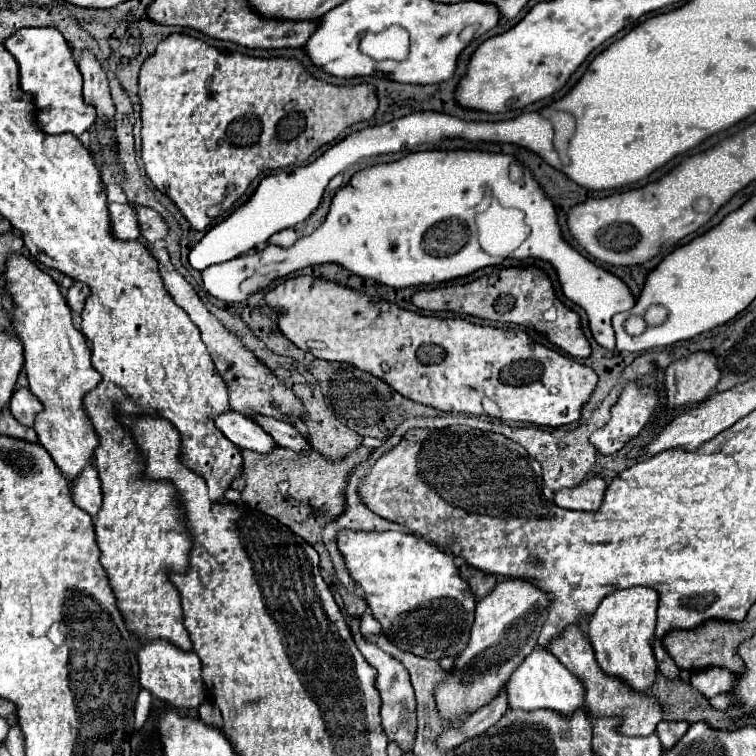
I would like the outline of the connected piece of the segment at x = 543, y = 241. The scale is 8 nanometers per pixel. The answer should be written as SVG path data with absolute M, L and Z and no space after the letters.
M422 150L412 152L396 162L390 164L378 164L372 168L364 168L352 176L352 180L340 188L330 204L330 212L320 228L316 228L310 236L300 238L290 248L280 246L266 246L262 252L246 254L242 258L236 258L234 262L222 262L222 266L210 266L202 272L202 282L206 292L210 292L214 298L224 302L242 302L248 296L248 290L244 290L244 282L250 278L258 278L256 292L264 290L268 284L272 284L276 278L284 278L296 270L302 270L306 266L334 262L356 276L376 280L380 284L392 286L392 288L406 288L406 286L418 286L418 284L432 284L432 282L446 282L454 280L458 276L466 276L474 270L480 270L484 266L492 266L492 256L486 254L478 242L478 228L476 228L476 214L484 212L492 198L498 198L498 202L504 208L518 208L526 214L526 224L532 228L530 236L520 244L520 258L542 258L548 260L560 278L562 292L568 300L576 302L584 308L588 314L590 330L594 340L608 348L616 348L616 334L612 330L612 316L618 312L628 312L636 298L632 296L626 282L612 272L596 266L586 256L582 256L574 246L570 246L560 230L558 214L554 208L554 202L544 194L542 186L534 180L534 176L524 174L520 180L510 180L508 168L516 162L510 154L496 154L496 152L484 152L484 150Z

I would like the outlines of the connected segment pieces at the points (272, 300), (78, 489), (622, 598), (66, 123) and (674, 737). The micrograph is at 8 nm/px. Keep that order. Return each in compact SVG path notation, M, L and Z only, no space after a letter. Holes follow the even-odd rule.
M294 276L278 284L264 296L266 304L278 308L282 318L278 322L282 334L292 340L298 348L312 352L316 358L330 362L348 362L360 370L372 372L374 376L386 380L396 392L404 398L410 398L418 404L432 406L442 412L460 414L468 412L482 416L482 400L490 398L498 404L502 420L510 422L530 422L536 426L564 426L576 422L582 414L584 404L592 398L592 392L598 384L598 376L590 366L578 364L576 360L562 356L556 350L550 350L534 342L524 330L518 328L494 328L472 324L464 318L436 318L422 316L418 312L404 310L396 304L390 310L382 312L376 302L350 304L352 290L342 284L328 282L322 292L320 276ZM310 342L324 342L324 348L310 348Z
M88 466L80 478L70 486L76 506L80 506L84 512L88 512L92 518L96 518L100 506L102 506L102 488L98 482L98 470L96 466Z
M634 586L626 590L614 590L600 602L588 624L588 636L604 674L620 676L638 692L648 692L656 678L658 664L652 650L652 638L658 602L660 598L654 588Z
M20 28L6 42L6 50L20 66L20 86L24 92L34 94L36 118L48 134L72 132L80 136L96 120L94 106L88 106L82 96L82 74L76 66L72 50L60 30L54 28Z
M660 722L656 728L656 734L658 734L662 746L668 750L686 734L688 726L690 726L688 722Z

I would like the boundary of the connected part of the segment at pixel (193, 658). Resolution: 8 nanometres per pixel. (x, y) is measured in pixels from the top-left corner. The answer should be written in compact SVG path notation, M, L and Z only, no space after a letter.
M168 640L140 642L138 662L140 662L140 684L152 692L154 698L168 702L172 708L198 708L206 698L206 688L200 678L200 658L196 652L182 652L182 648L170 644Z

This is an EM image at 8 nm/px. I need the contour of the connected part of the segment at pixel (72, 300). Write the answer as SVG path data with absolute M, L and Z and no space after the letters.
M74 282L74 284L70 286L68 294L66 294L68 306L70 306L74 312L82 312L88 294L90 294L90 288L88 288L86 284L82 284L82 282Z

